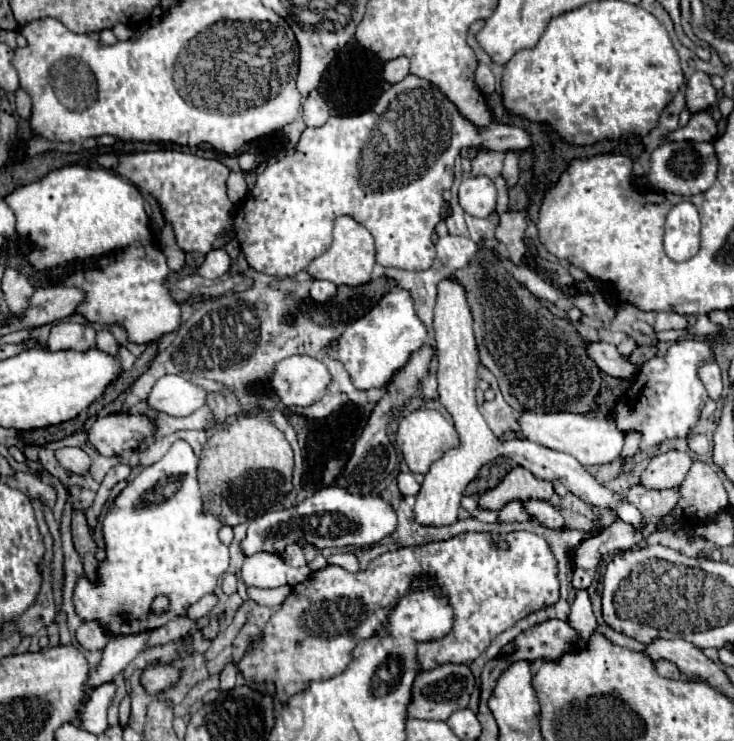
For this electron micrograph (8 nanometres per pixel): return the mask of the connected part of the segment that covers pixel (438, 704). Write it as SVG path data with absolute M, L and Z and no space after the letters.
M442 664L430 672L420 672L412 684L412 700L408 704L408 718L446 720L454 710L466 708L474 690L474 676L468 666Z

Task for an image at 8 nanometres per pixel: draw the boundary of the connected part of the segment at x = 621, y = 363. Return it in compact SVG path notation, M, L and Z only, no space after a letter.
M588 342L586 344L586 354L598 364L600 370L614 378L628 378L634 372L638 372L638 366L630 364L628 358L622 358L616 350L614 344L606 342Z

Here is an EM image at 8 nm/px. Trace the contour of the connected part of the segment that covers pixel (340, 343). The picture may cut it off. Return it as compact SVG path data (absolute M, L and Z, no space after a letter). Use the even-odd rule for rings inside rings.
M394 288L366 316L344 330L344 334L336 340L336 350L332 350L330 354L346 366L356 388L384 388L394 372L406 364L410 354L426 344L426 338L428 330L416 316L410 292L404 288Z

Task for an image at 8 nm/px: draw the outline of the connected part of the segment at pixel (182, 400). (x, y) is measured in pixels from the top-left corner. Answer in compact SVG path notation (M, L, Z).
M180 374L162 376L148 396L148 404L156 412L164 412L170 416L190 416L198 408L206 404L208 392L186 380Z

